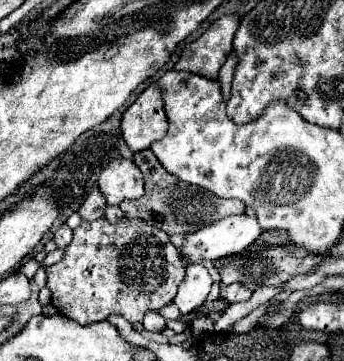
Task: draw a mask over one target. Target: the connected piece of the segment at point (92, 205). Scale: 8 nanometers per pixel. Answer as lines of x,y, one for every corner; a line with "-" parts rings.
93,188
93,192
87,196
83,206
79,208
81,220
97,220
105,216
105,196
101,194
99,188

